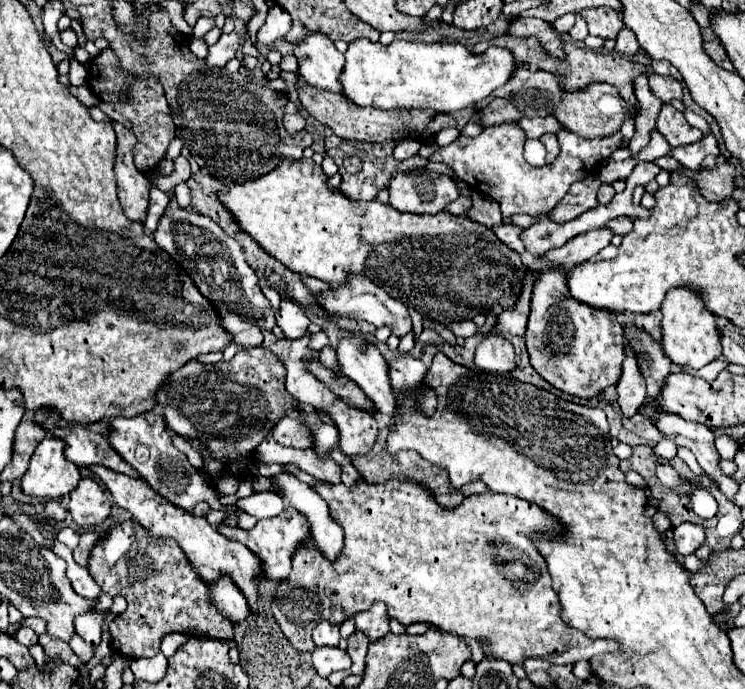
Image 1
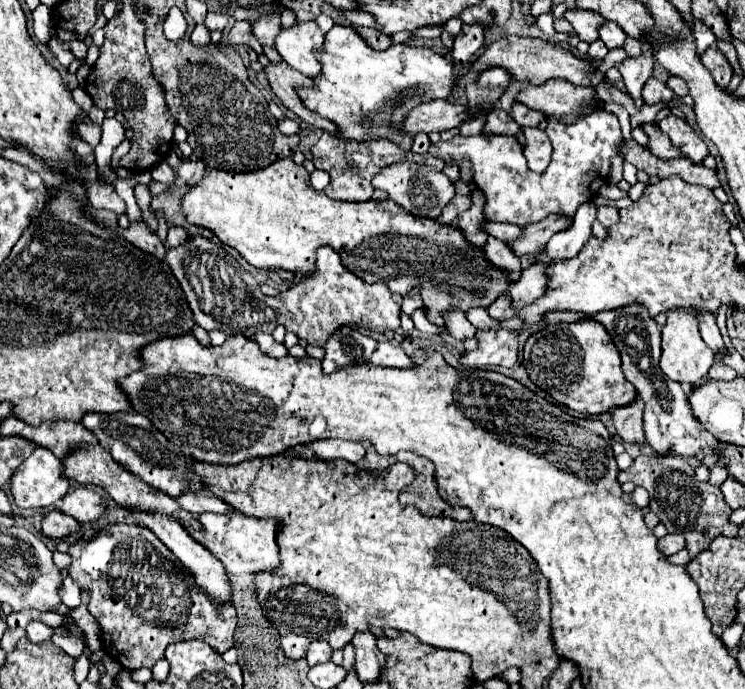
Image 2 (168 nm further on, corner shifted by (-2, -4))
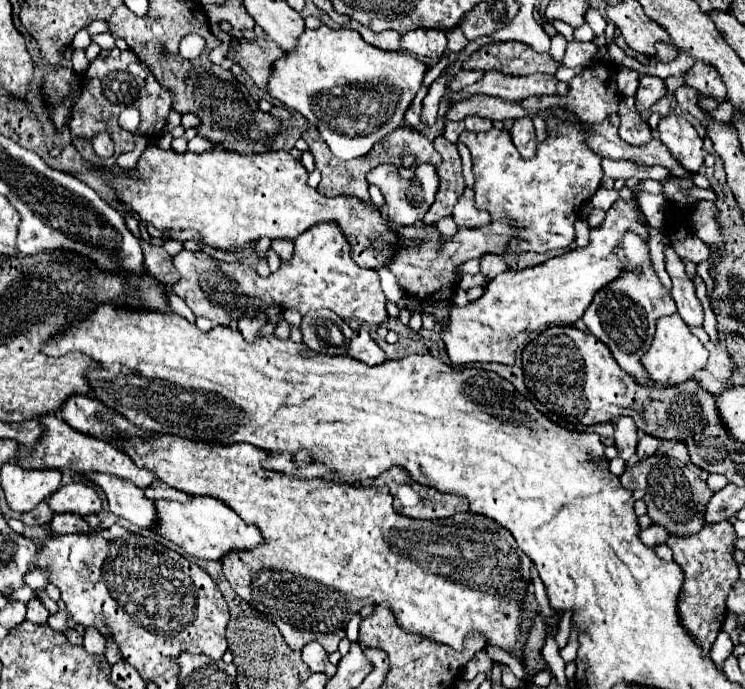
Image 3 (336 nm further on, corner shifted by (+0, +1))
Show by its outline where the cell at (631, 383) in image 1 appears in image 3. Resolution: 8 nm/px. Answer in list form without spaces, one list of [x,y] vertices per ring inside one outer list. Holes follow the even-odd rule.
[[[623,417],[617,419],[615,423],[615,447],[619,451],[619,457],[625,461],[625,465],[629,465],[635,457],[635,449],[637,449],[637,435],[639,431],[635,431],[635,421],[631,417]]]

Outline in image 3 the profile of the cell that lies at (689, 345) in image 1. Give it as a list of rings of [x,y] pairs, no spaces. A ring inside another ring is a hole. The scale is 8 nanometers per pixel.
[[[675,313],[663,319],[657,319],[655,337],[651,343],[651,349],[641,357],[643,369],[649,373],[649,379],[655,385],[677,385],[693,377],[695,371],[703,369],[707,365],[707,349],[703,343],[687,329],[683,319]]]

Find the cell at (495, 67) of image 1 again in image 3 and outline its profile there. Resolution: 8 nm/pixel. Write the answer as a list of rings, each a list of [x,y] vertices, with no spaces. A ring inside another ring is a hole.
[[[321,25],[319,29],[305,29],[297,39],[297,47],[285,51],[273,67],[267,81],[267,93],[273,99],[279,99],[285,107],[299,111],[311,125],[315,125],[329,145],[331,153],[337,159],[355,159],[363,157],[371,147],[393,133],[403,121],[405,111],[409,109],[415,93],[419,91],[427,65],[417,61],[411,53],[405,51],[381,51],[361,39],[357,31],[351,29],[329,29]]]

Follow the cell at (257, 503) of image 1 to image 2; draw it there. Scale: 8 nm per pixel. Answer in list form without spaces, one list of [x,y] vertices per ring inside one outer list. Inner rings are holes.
[[[185,494],[185,496],[179,496],[177,500],[179,500],[179,506],[183,510],[189,510],[193,516],[201,516],[205,512],[219,512],[219,514],[235,512],[227,502],[223,502],[217,496],[189,496],[189,494]]]

